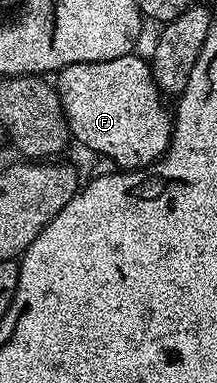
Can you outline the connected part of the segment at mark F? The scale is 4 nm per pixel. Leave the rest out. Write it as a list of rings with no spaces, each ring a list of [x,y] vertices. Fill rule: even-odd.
[[[132,52],[117,60],[104,62],[82,62],[69,64],[64,70],[58,71],[57,89],[63,115],[67,118],[67,129],[70,137],[75,138],[87,150],[95,154],[104,154],[116,162],[120,171],[144,170],[159,161],[166,154],[171,143],[173,114],[163,107],[164,95],[160,94],[157,84],[151,75],[151,64],[146,57],[138,58]]]

